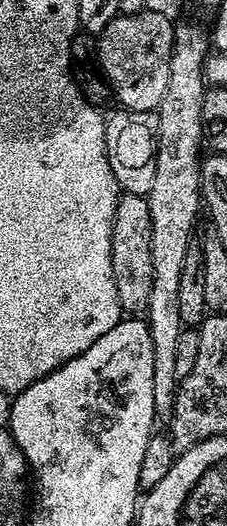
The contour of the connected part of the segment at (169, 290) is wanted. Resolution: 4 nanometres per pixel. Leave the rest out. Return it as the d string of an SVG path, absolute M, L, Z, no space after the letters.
M185 23L173 28L173 56L169 70L167 93L163 93L163 101L157 117L157 158L154 159L155 182L151 184L148 195L151 209L151 261L153 262L153 280L151 281L151 297L147 308L147 322L151 333L151 345L155 349L155 373L153 388L155 389L155 409L158 416L168 416L173 410L173 402L179 386L179 371L177 375L177 354L181 351L181 330L183 324L179 317L179 276L183 274L183 257L187 257L187 249L194 242L193 226L197 223L197 210L201 211L203 204L200 189L201 143L203 147L203 124L201 122L201 98L205 96L207 83L203 78L204 61L211 54L211 39L193 23Z

